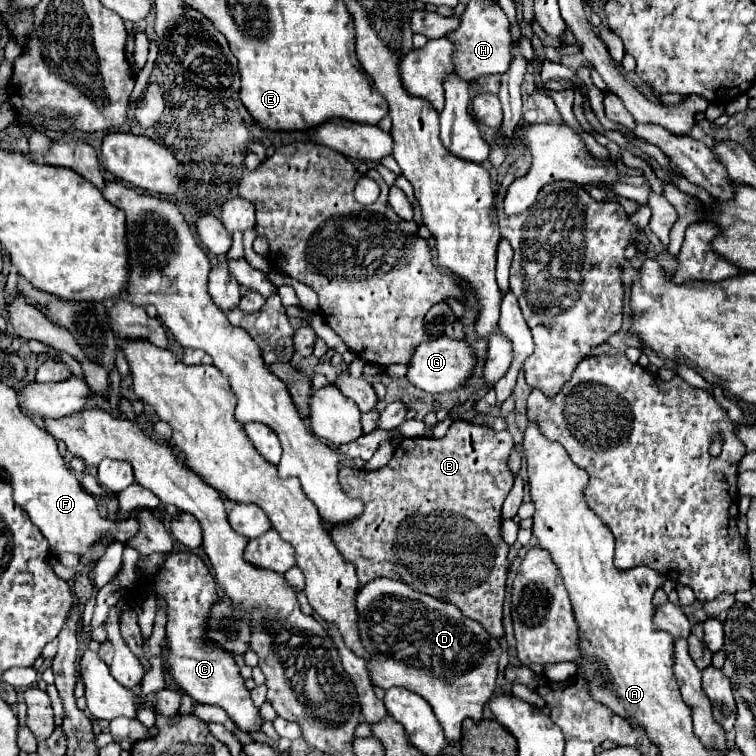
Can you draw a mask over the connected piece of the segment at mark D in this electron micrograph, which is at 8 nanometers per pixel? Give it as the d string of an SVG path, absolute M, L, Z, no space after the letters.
M375 578L361 586L357 590L355 604L359 614L359 636L369 654L367 670L373 686L381 686L383 690L403 686L411 692L417 692L431 704L447 740L459 742L463 720L473 718L475 722L479 722L483 716L483 708L495 696L497 664L501 656L499 642L489 636L489 632L481 624L463 616L457 606L449 602L439 602L427 594L411 590L403 582L395 582L389 578Z

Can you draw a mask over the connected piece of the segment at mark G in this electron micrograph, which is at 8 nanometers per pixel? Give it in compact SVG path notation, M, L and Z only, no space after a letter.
M439 336L435 340L421 342L413 350L413 354L407 362L407 380L425 392L439 394L439 392L459 388L463 384L463 380L471 376L473 366L475 366L473 348L469 348L463 340L451 340L447 336Z

